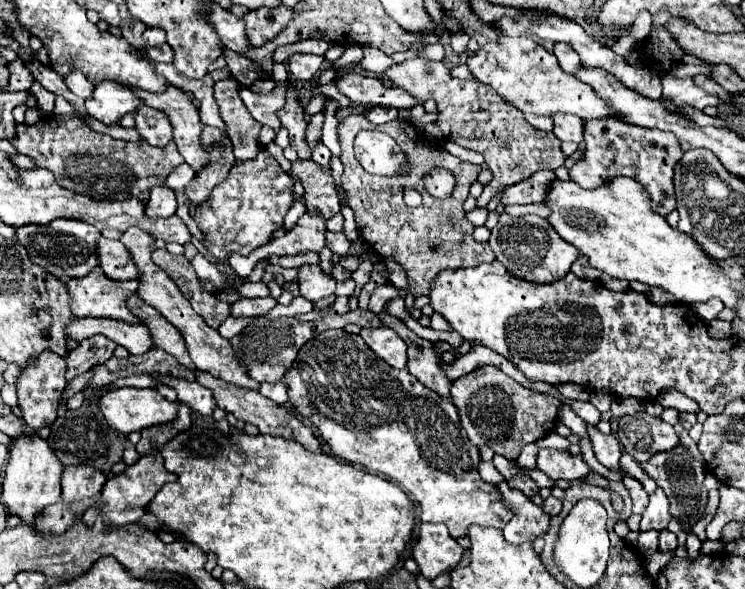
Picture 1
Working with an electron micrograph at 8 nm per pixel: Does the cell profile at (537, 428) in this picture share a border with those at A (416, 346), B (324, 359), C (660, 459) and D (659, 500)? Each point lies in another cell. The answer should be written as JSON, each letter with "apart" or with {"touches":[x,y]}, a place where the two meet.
{"A":{"touches":[448,390]},"B":{"touches":[461,424]},"C":"apart","D":"apart"}

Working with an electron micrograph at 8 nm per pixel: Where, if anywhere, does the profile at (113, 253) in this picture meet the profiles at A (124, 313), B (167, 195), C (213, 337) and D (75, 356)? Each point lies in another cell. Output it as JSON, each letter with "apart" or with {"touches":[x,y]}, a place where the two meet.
{"A":{"touches":[115,279]},"B":"apart","C":{"touches":[131,257]},"D":"apart"}

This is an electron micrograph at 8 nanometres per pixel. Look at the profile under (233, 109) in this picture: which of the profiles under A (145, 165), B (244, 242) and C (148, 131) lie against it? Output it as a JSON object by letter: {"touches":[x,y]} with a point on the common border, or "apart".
{"A":"apart","B":{"touches":[250,159]},"C":"apart"}

